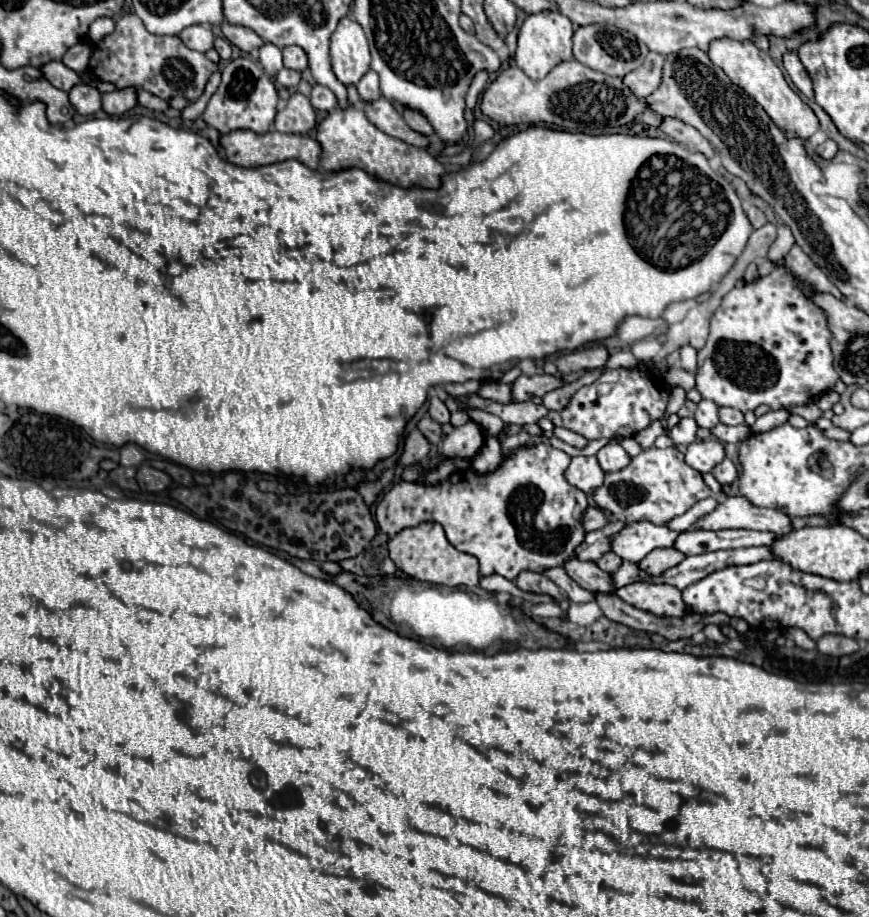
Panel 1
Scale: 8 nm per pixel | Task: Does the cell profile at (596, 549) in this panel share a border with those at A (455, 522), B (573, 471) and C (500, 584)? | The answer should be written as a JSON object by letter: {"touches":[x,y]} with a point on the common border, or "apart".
{"A":{"touches":[579,544]},"B":"apart","C":"apart"}

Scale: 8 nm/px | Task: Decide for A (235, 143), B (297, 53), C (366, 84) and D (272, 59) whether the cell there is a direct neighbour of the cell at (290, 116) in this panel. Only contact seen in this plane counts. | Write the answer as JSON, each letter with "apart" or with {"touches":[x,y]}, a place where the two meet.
{"A":{"touches":[291,133]},"B":"apart","C":"apart","D":"apart"}

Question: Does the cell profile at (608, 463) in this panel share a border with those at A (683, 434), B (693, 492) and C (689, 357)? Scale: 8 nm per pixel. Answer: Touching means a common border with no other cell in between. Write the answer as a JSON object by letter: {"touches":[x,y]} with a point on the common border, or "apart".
{"A":"apart","B":{"touches":[619,469]},"C":"apart"}

